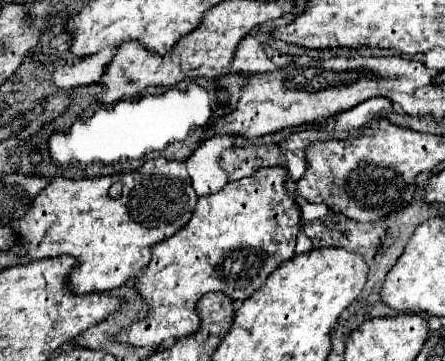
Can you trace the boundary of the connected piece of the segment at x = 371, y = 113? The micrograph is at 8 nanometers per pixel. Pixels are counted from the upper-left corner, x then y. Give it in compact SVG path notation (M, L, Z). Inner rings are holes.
M373 97L367 99L363 103L359 103L357 107L341 113L335 117L335 131L351 131L351 129L359 129L367 123L371 123L379 113L391 113L393 111L393 103L387 97Z

